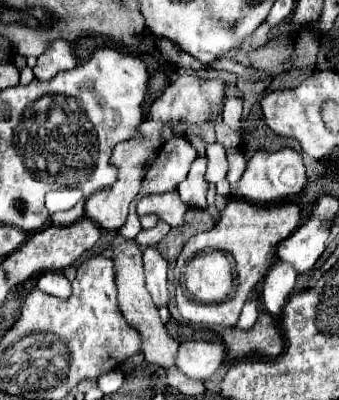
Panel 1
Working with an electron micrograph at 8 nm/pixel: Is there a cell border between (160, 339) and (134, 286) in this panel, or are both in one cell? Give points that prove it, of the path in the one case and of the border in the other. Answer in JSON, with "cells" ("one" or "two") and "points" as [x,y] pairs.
{"cells":"one","points":[[149,313]]}

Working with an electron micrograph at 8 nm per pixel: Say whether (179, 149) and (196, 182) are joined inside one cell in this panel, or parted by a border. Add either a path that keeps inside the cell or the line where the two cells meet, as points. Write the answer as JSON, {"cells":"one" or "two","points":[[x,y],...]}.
{"cells":"two","points":[[175,191],[178,184],[188,177],[190,168],[199,155]]}

